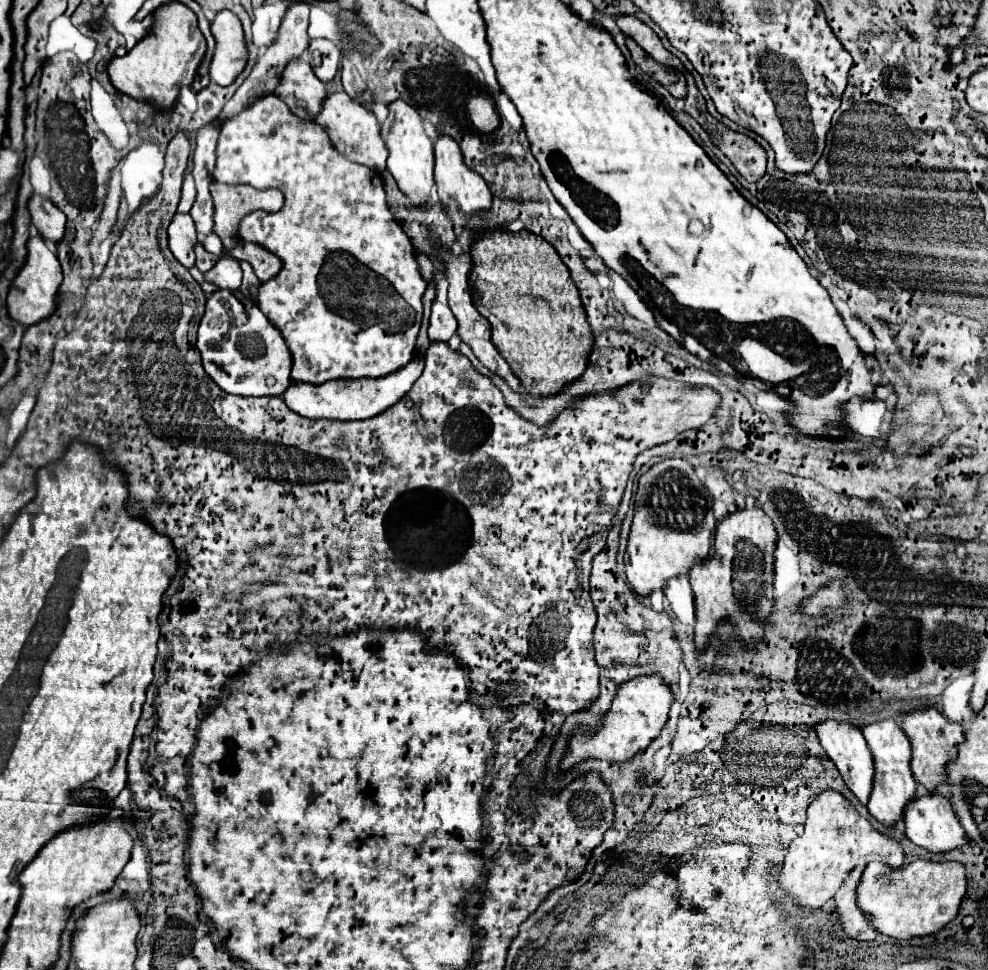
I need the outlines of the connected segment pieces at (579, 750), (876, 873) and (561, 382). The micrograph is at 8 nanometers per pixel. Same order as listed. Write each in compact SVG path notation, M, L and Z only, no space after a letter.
M659 674L653 676L639 676L633 678L617 690L617 696L613 700L611 710L603 718L603 726L595 734L579 732L571 738L567 756L561 762L561 768L567 770L575 762L597 758L597 760L609 760L609 762L625 762L631 760L639 750L645 750L653 738L659 736L661 728L665 726L665 720L669 718L669 708L673 704L671 688L661 680Z
M915 860L907 868L897 870L891 870L881 862L871 862L857 886L857 906L861 906L861 912L865 912L879 934L895 940L909 940L935 934L947 926L959 912L965 888L965 866L959 862L937 864Z
M489 230L483 236L475 238L471 248L473 268L469 276L469 284L475 292L473 302L483 318L489 320L493 330L493 344L507 360L511 370L521 380L521 386L533 396L553 396L561 392L565 384L573 384L581 372L585 372L585 364L589 362L589 348L593 348L593 330L587 322L587 314L579 300L579 292L569 278L569 270L541 236L535 236L527 230L517 234L509 230Z

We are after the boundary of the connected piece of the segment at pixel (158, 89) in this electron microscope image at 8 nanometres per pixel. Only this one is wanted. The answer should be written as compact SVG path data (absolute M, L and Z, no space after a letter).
M171 2L163 8L159 8L155 14L155 26L153 34L141 38L131 52L125 56L117 56L111 60L107 72L111 76L111 84L139 100L147 102L155 108L155 112L173 110L179 90L183 86L191 86L193 78L205 58L205 38L201 36L201 30L197 28L197 16L183 4Z

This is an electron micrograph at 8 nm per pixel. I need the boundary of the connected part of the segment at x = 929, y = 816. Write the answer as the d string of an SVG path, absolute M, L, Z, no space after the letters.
M941 794L919 796L911 804L907 804L907 808L905 808L905 834L913 844L925 848L931 854L945 854L945 852L961 848L969 842L963 826L959 824L959 820L951 808L951 802L945 800Z

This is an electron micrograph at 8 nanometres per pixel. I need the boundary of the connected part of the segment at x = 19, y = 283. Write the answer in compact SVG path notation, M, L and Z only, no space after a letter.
M41 236L29 238L27 248L29 248L27 262L21 268L21 272L17 274L17 278L13 280L13 286L11 286L9 296L7 296L9 316L13 316L13 320L23 324L25 328L33 326L33 324L39 324L41 320L53 316L53 312L57 310L57 294L59 294L59 286L61 286L61 280L63 280L59 260L47 248L47 244Z

